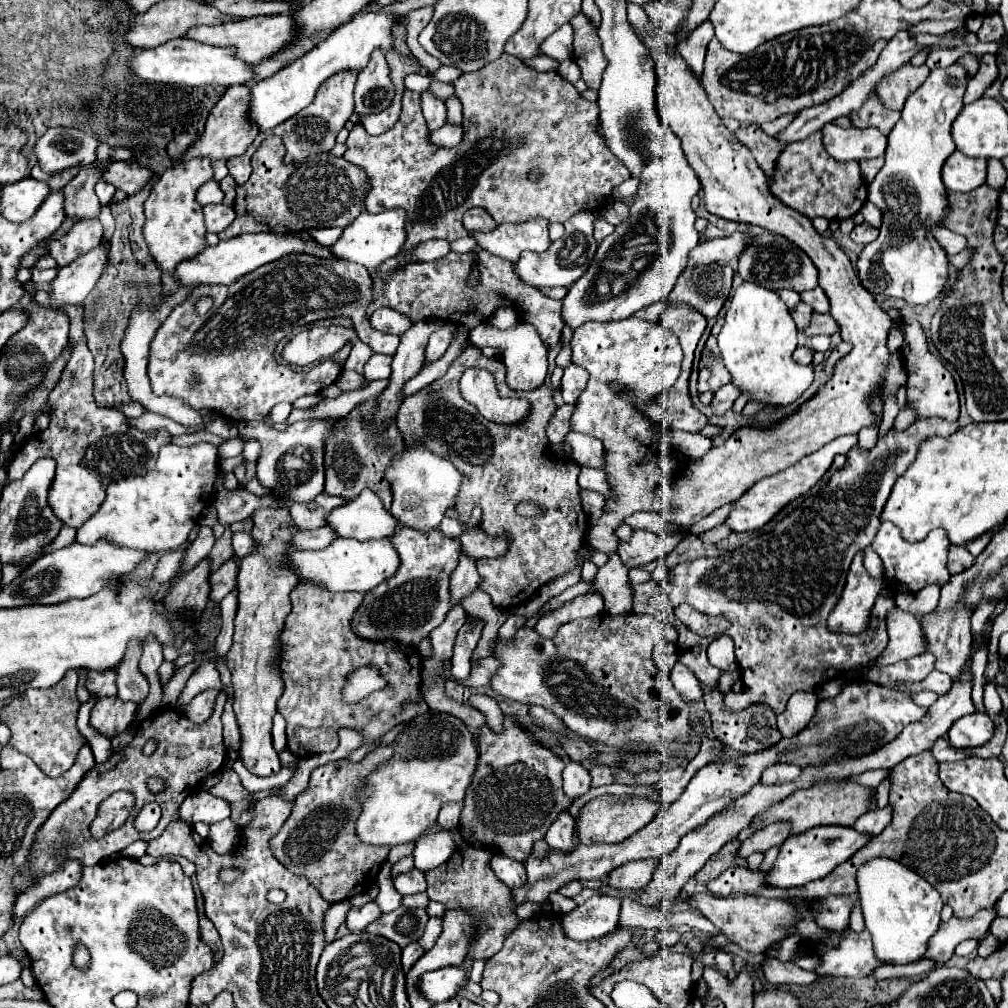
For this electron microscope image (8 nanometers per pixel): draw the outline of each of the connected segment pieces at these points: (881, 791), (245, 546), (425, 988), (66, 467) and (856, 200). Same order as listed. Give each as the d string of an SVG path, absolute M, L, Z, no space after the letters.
M889 776L877 787L877 808L883 808L889 802L890 780Z
M245 532L233 534L233 550L235 550L235 556L239 560L245 558L253 550L253 538L251 538L251 534L245 534Z
M457 966L439 968L433 972L421 974L419 992L425 996L425 1000L429 1000L433 1004L445 1002L453 994L459 992L459 986L463 984L463 980L465 980L463 968L457 968Z
M63 306L71 318L69 338L73 342L71 360L49 396L49 428L31 434L29 440L15 452L9 468L7 482L23 476L37 458L49 456L57 462L57 474L49 490L49 506L59 520L71 528L81 528L105 500L109 482L121 476L143 476L157 464L157 450L171 444L171 434L161 428L155 434L143 432L129 424L129 418L115 408L97 408L93 402L93 356L87 348L83 334L83 308Z
M813 132L805 140L791 142L781 152L777 158L777 172L775 176L769 176L769 188L783 204L811 220L815 216L823 216L827 220L851 218L867 200L867 182L861 176L859 162L833 160L821 144L821 132Z

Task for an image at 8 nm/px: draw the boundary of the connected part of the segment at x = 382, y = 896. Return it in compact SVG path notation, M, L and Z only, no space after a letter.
M385 860L379 868L377 874L377 886L379 886L379 896L377 896L377 904L381 908L381 912L391 912L397 906L401 906L401 898L403 896L393 888L393 880L391 880L391 864L389 860Z

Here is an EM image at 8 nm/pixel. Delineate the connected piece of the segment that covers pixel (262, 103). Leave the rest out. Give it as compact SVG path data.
M359 12L349 24L343 24L341 28L333 30L323 42L319 42L313 50L309 50L305 56L293 60L293 64L287 64L273 76L259 80L251 86L251 120L257 122L259 130L271 130L273 126L285 122L287 118L301 112L305 106L313 102L313 96L317 94L317 88L337 72L343 70L355 70L361 72L365 64L369 62L369 56L381 48L383 52L393 48L393 26L397 22L405 20L405 16L397 16L391 12Z

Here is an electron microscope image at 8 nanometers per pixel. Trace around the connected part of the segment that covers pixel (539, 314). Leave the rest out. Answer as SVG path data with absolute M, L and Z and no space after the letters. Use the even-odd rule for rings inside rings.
M481 250L479 254L449 252L449 256L445 258L433 262L413 262L413 264L407 264L405 268L397 268L397 272L391 272L387 276L381 276L375 272L371 274L371 278L373 278L373 302L369 304L365 314L367 320L377 308L393 308L405 314L407 318L411 318L413 322L435 316L444 322L467 324L469 328L477 328L481 322L489 320L489 316L493 316L497 308L510 306L519 313L521 322L533 324L537 334L543 334L543 344L549 350L559 344L561 330L565 326L561 320L561 302L545 296L537 288L527 286L517 276L509 260L493 256L485 250ZM473 268L477 268L479 274L483 274L481 284L477 288L467 288L465 280ZM497 270L501 272L501 276L495 278Z

